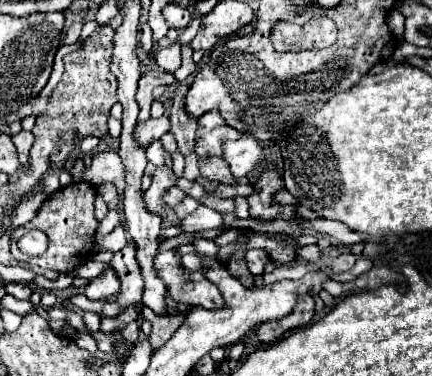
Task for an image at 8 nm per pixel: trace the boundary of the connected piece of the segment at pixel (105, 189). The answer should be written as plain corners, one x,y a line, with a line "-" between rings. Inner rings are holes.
103,183
103,185
97,187
97,191
99,191
99,195
105,199
107,207
109,207
109,209
115,209
115,205
119,203
119,195
117,195
115,185
111,185
111,183

